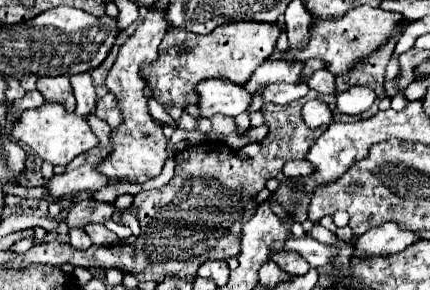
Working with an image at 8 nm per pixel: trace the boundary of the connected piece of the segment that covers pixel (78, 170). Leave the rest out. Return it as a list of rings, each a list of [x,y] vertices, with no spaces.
[[[89,114],[87,122],[89,122],[93,134],[101,142],[93,150],[73,158],[73,162],[67,166],[67,170],[61,176],[53,176],[45,184],[49,198],[59,200],[59,198],[67,198],[71,194],[77,194],[81,190],[99,190],[107,184],[107,178],[95,170],[95,164],[101,162],[111,150],[111,142],[109,142],[111,128],[105,122],[101,122],[95,114]]]

